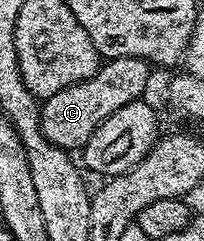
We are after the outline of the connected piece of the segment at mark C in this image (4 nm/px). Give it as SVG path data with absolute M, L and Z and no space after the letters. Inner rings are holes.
M114 57L106 60L91 79L63 87L63 91L55 91L55 95L40 102L43 135L55 147L66 151L80 150L87 139L91 139L95 127L107 119L107 115L115 115L119 107L127 107L127 103L140 101L146 96L149 72L149 62L138 57Z

